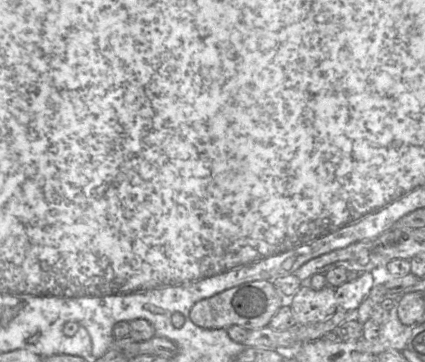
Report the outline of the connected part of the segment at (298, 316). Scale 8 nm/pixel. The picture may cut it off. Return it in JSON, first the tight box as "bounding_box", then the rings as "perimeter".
{"bounding_box":[287,283,339,325],"perimeter":[[[303,283],[298,291],[287,299],[296,324],[310,325],[333,316],[339,308],[335,289],[326,286],[321,290],[314,290],[308,283]]]}

